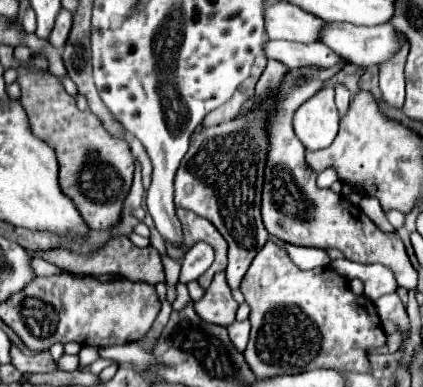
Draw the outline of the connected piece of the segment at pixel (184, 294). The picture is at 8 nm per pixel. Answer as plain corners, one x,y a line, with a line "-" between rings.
176,283
176,299
172,301
172,307
178,311
186,305
186,301
190,301
190,295
188,295
188,289
184,283

